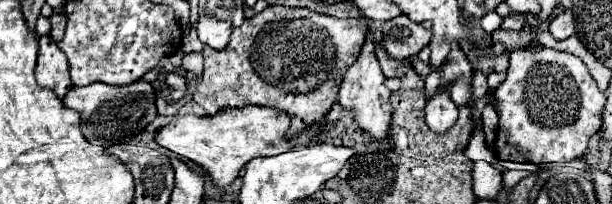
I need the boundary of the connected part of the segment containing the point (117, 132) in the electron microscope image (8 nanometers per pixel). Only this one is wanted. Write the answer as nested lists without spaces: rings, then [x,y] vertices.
[[[140,79],[130,85],[106,85],[106,83],[90,83],[86,87],[72,87],[68,95],[62,99],[66,107],[78,111],[82,115],[82,133],[92,145],[108,147],[112,143],[120,143],[130,139],[134,133],[142,131],[154,117],[154,89],[148,81]]]

